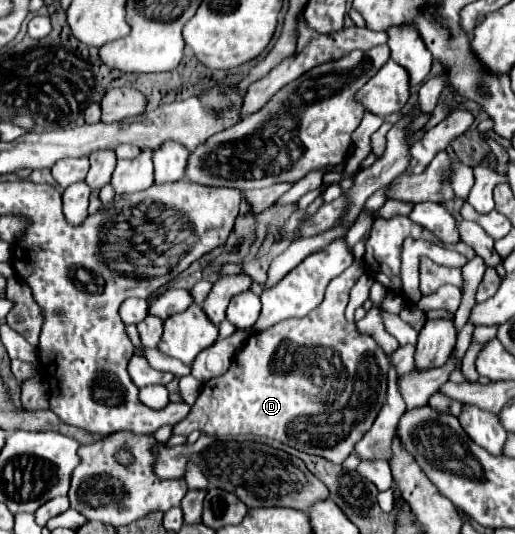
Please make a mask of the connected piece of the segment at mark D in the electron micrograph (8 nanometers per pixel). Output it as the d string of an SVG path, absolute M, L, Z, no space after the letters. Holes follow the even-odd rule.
M353 262L343 274L329 282L325 300L317 310L309 312L309 316L287 318L285 322L277 322L277 326L269 326L269 330L251 334L245 340L245 346L235 354L229 370L203 384L195 406L185 420L175 424L173 432L183 436L189 436L193 430L209 436L257 434L289 444L301 452L323 456L335 464L343 464L353 452L353 446L361 440L361 434L373 426L373 418L385 404L387 394L389 356L385 356L371 334L361 334L355 322L345 318L349 290L363 272L365 266ZM319 396L329 396L329 404L321 402Z

